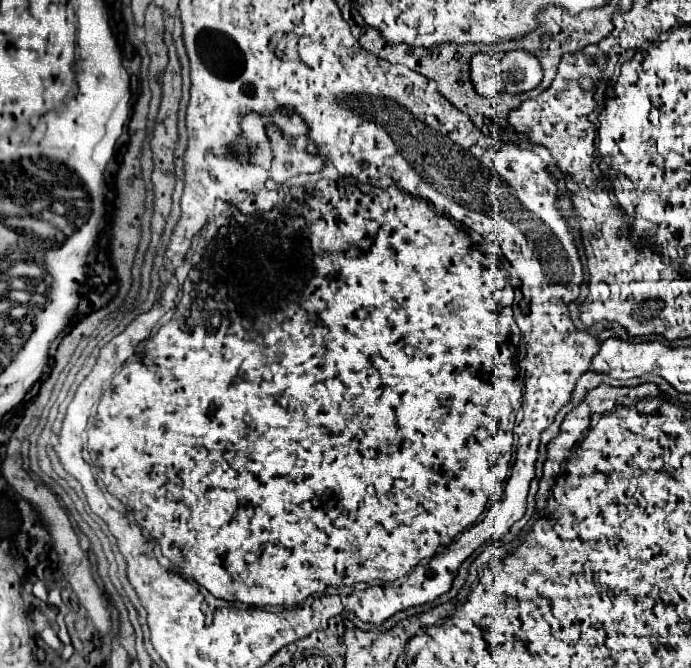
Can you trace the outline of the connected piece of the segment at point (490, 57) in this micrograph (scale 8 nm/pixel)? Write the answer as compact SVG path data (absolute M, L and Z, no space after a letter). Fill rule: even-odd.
M509 52L509 54L475 54L471 58L471 80L481 96L497 96L501 92L509 94L519 94L533 90L543 78L539 60L533 54L527 52Z

